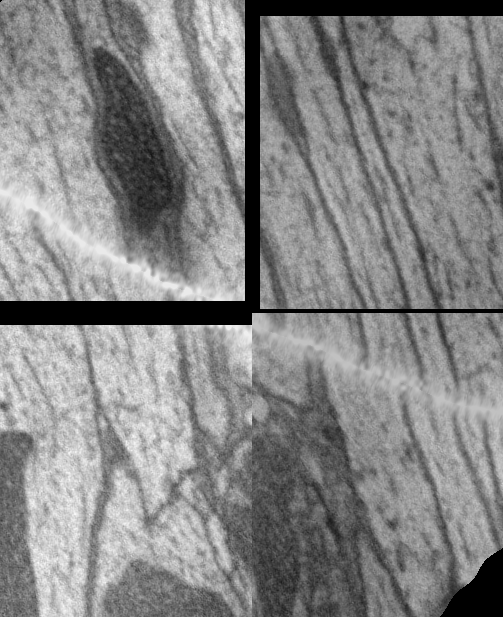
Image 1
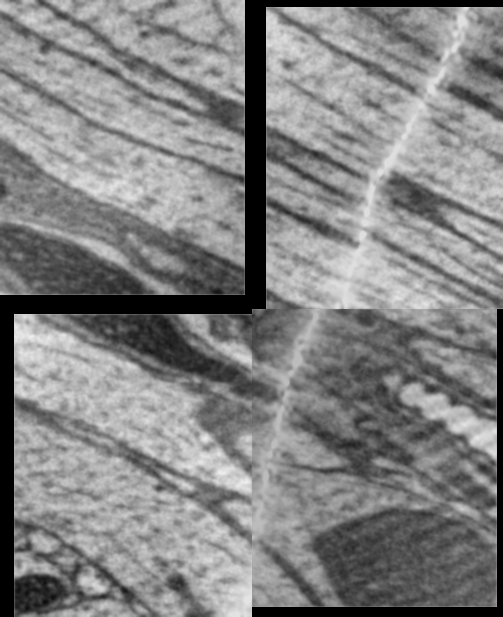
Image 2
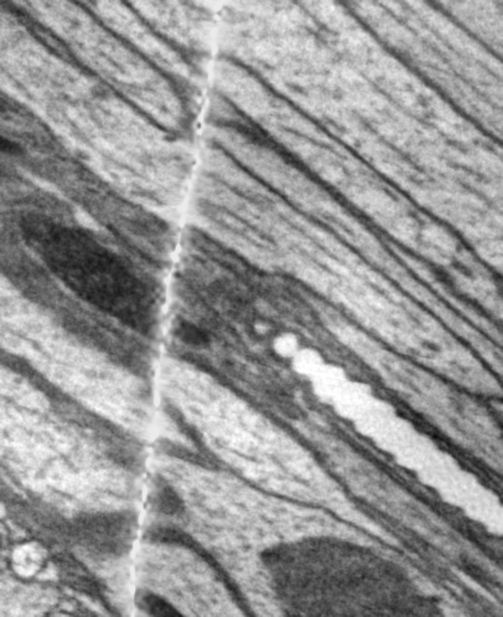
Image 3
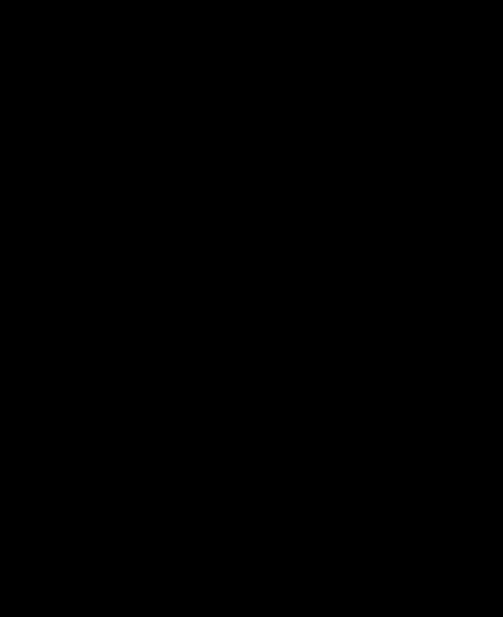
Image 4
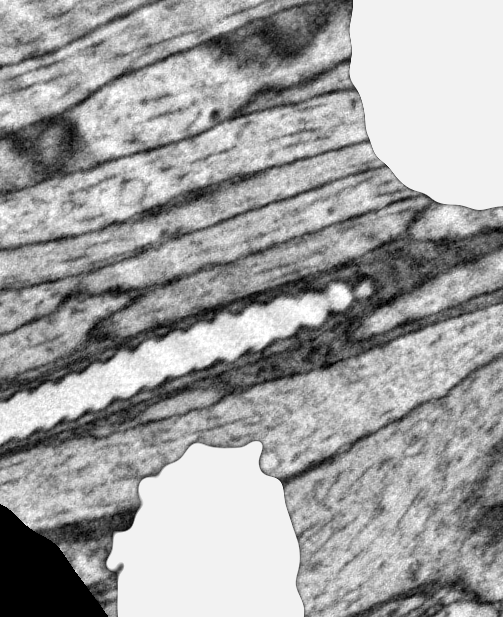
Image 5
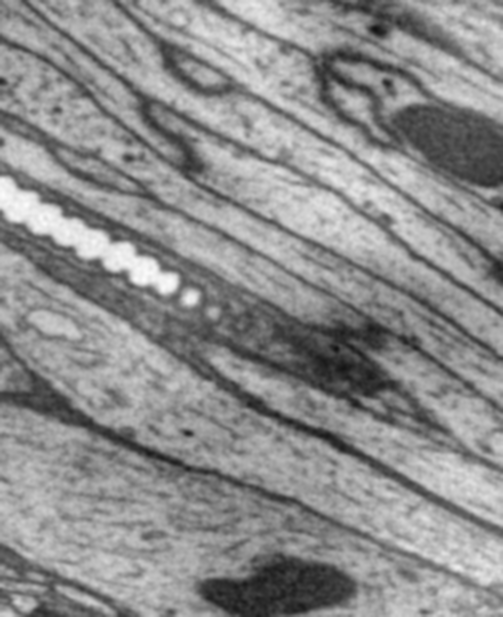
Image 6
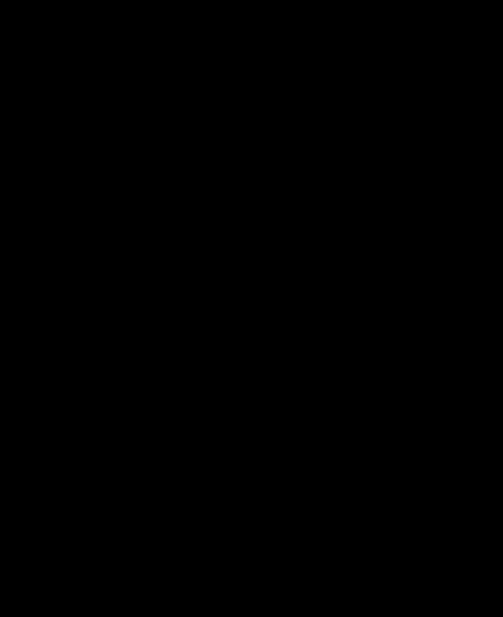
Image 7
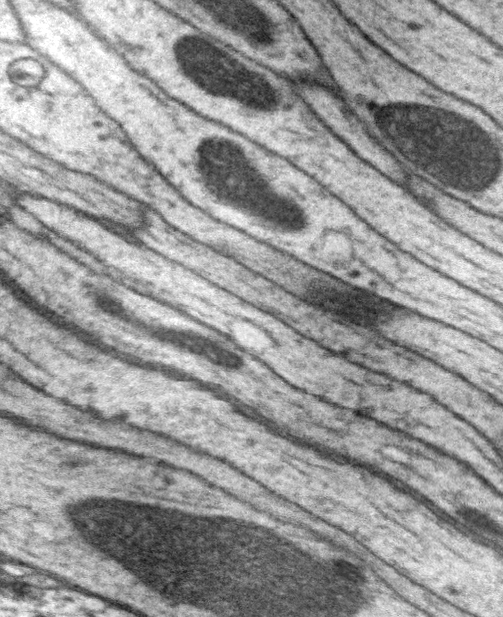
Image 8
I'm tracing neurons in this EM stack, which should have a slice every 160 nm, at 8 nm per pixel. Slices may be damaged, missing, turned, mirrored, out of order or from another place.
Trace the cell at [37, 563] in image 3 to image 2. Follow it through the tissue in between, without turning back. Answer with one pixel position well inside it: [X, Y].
[92, 582]

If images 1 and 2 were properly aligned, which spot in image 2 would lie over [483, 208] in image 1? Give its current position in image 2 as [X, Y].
[344, 79]

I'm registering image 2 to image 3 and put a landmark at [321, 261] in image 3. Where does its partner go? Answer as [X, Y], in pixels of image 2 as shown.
[323, 274]

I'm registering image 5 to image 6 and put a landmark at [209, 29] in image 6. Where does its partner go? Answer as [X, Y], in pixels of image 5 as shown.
[13, 157]

